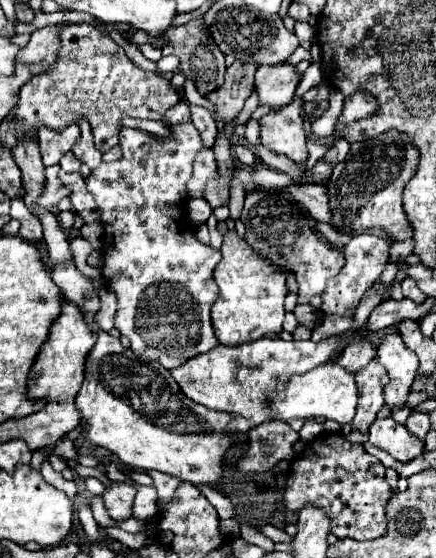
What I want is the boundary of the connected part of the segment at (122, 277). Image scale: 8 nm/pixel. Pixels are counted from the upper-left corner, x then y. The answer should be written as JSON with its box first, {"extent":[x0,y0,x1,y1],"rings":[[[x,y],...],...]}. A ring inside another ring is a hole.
{"extent":[87,123,221,369],"rings":[[[193,123],[173,125],[171,133],[171,137],[159,139],[139,129],[123,129],[119,143],[123,159],[101,163],[93,175],[87,177],[87,189],[93,193],[101,209],[101,223],[105,229],[101,245],[105,257],[103,277],[119,301],[115,327],[131,341],[131,347],[139,357],[143,357],[143,361],[159,361],[165,369],[175,369],[191,357],[207,353],[219,345],[213,333],[209,309],[217,299],[217,285],[211,281],[211,273],[221,259],[221,251],[197,241],[193,229],[187,225],[185,203],[181,201],[185,183],[191,177],[193,157],[203,149],[203,141],[199,141],[199,131]],[[169,313],[177,313],[181,321],[165,323]]]}

